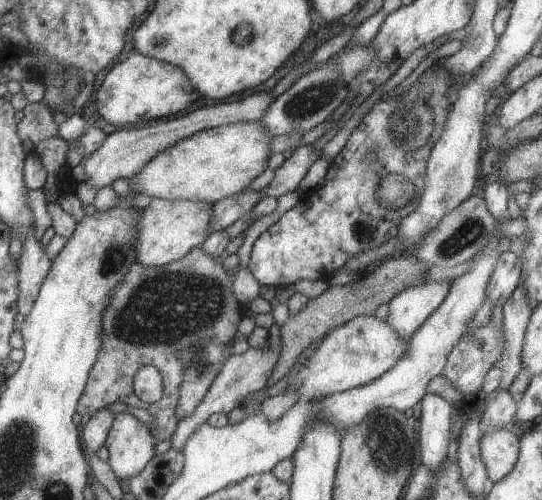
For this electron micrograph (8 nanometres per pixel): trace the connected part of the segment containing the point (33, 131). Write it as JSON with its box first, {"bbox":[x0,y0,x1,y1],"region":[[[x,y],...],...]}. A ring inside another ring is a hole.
{"bbox":[16,100,58,149],"region":[[[43,100],[27,103],[19,113],[16,124],[17,136],[23,141],[26,149],[33,149],[37,142],[57,136],[58,124],[52,120],[52,115],[53,110],[49,110]]]}

